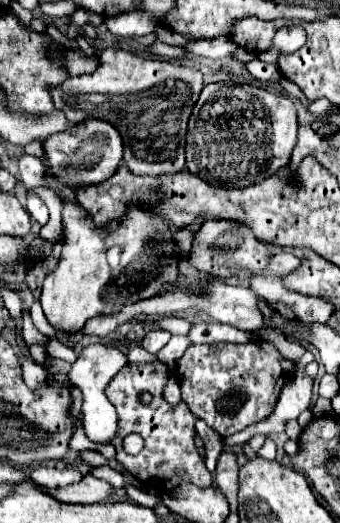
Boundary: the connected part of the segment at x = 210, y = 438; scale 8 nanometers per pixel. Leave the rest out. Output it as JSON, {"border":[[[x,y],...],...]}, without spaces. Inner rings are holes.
{"border":[[[202,420],[196,421],[196,432],[202,436],[204,440],[204,448],[206,448],[206,454],[204,454],[204,462],[206,462],[206,468],[210,472],[216,470],[216,462],[218,462],[218,456],[224,452],[224,436],[220,436],[218,432],[214,432],[212,428],[208,428]]]}

